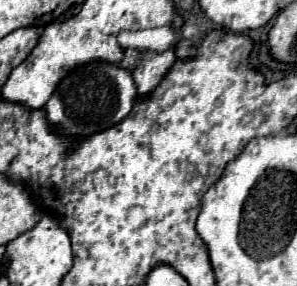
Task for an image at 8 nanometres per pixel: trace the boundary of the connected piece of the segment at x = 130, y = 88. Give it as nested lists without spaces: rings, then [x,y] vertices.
[[[93,60],[81,66],[75,66],[55,88],[47,104],[43,106],[47,114],[49,126],[65,138],[83,140],[97,132],[103,132],[107,128],[117,126],[123,122],[133,104],[139,100],[137,84],[133,80],[133,72],[127,68],[121,68],[117,64],[109,64],[105,60]]]

